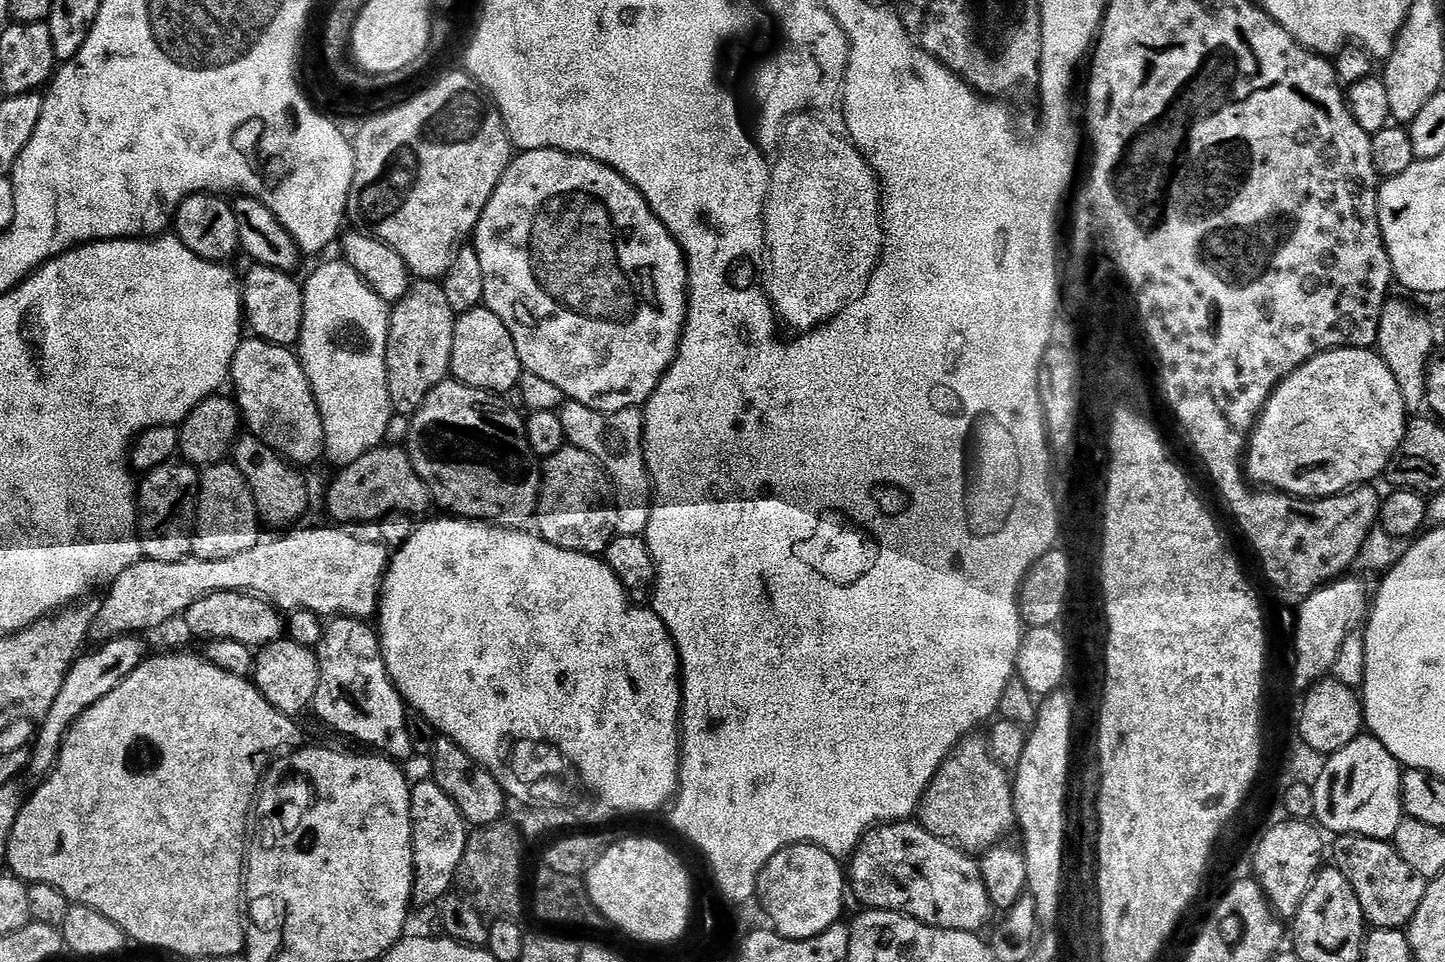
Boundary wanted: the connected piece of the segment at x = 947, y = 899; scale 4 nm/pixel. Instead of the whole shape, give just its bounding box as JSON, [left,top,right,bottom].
[846,822,990,933]

